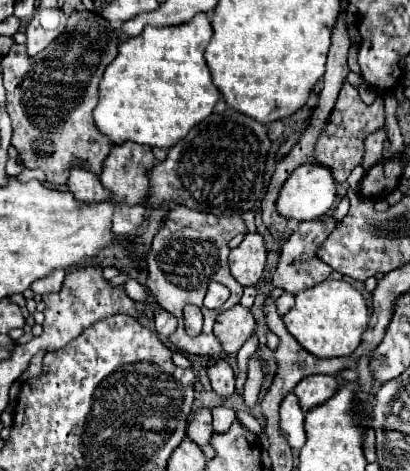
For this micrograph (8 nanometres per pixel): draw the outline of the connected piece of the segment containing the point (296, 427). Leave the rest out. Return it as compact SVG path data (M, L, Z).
M294 392L286 394L280 402L280 430L294 450L300 450L304 446L304 442L306 442L304 412L302 412Z

